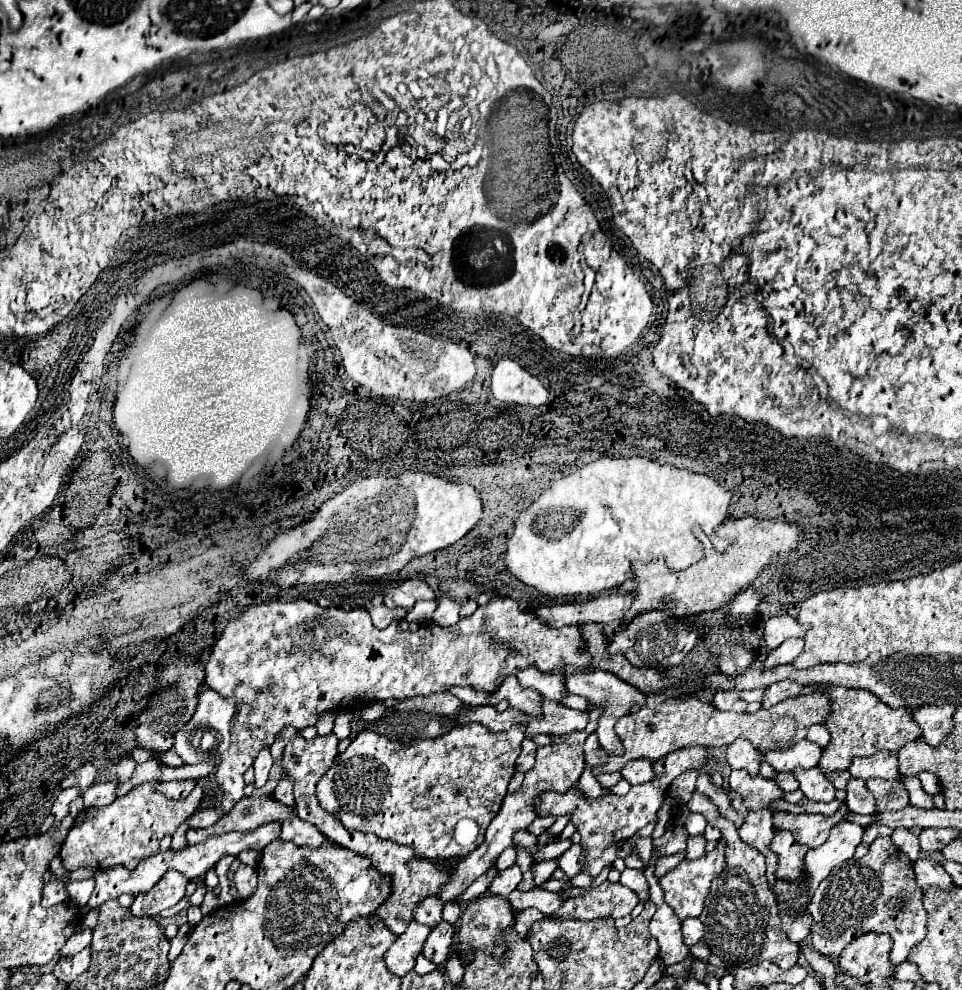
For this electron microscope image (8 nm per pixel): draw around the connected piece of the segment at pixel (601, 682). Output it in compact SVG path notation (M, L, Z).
M572 668L572 670L564 672L564 674L566 674L566 676L564 676L566 688L568 688L572 694L580 694L580 696L592 700L594 704L598 704L598 706L604 710L604 712L602 712L602 718L598 720L598 730L596 730L598 740L600 740L602 748L604 748L608 754L612 754L612 756L622 756L622 754L624 754L624 746L622 746L618 734L614 732L614 724L618 722L618 718L622 718L624 714L628 714L630 706L634 706L634 704L642 704L642 706L644 706L644 704L646 704L646 694L640 692L636 686L620 680L618 676L612 676L610 672L602 672L602 670L584 670L584 672L580 670L580 672L578 672L576 668Z

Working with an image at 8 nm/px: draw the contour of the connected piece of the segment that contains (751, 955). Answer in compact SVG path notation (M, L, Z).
M694 792L692 800L688 802L688 808L692 812L700 812L712 826L722 832L724 840L728 842L728 866L722 874L718 874L716 882L712 882L712 890L706 898L706 906L700 916L702 924L706 924L706 944L728 968L754 966L762 960L770 960L782 970L792 968L798 962L800 946L790 942L780 928L778 904L766 880L764 856L756 848L740 840L736 826L732 826L732 822L728 822L726 818L720 818L716 806L712 806L712 800L708 796Z

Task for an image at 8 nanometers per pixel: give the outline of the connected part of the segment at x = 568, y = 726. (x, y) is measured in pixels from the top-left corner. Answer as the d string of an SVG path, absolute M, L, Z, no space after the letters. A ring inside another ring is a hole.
M544 699L540 715L533 716L524 713L524 718L520 718L520 722L516 723L522 723L528 728L528 732L526 732L528 738L532 738L534 734L540 734L540 732L562 736L562 734L569 734L574 730L584 730L584 726L588 724L588 714Z

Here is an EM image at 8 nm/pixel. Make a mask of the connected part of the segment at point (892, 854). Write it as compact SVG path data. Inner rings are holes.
M876 838L870 852L860 860L848 860L836 866L814 892L808 914L812 916L812 946L820 954L840 954L846 944L866 932L886 932L893 940L890 961L899 964L910 950L926 936L926 910L922 906L922 888L912 874L912 862L906 860L890 838ZM900 894L908 898L904 910L888 910L886 902Z

